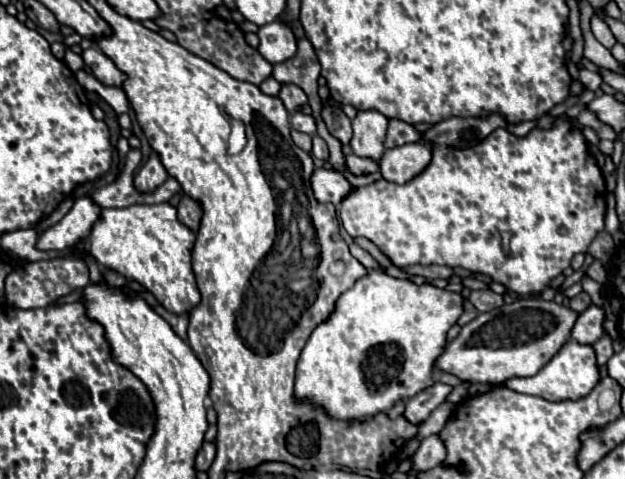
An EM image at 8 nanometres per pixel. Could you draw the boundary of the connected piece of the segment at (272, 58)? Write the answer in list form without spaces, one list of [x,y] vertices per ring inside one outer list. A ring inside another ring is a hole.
[[[270,22],[258,30],[260,36],[260,46],[258,52],[270,62],[278,64],[294,56],[296,52],[296,38],[290,32],[290,28],[282,28],[282,24]]]

